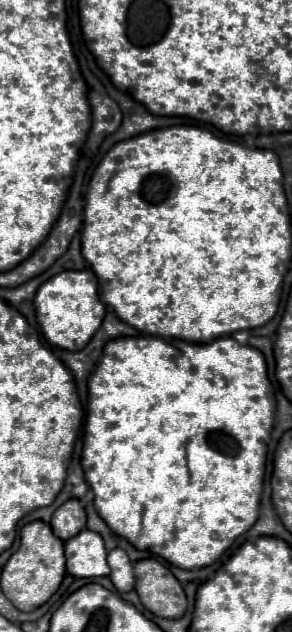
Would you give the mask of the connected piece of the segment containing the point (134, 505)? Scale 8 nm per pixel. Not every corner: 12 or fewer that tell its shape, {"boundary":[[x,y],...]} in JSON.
{"boundary":[[230,336],[110,340],[82,468],[184,570],[258,518],[276,402]]}

